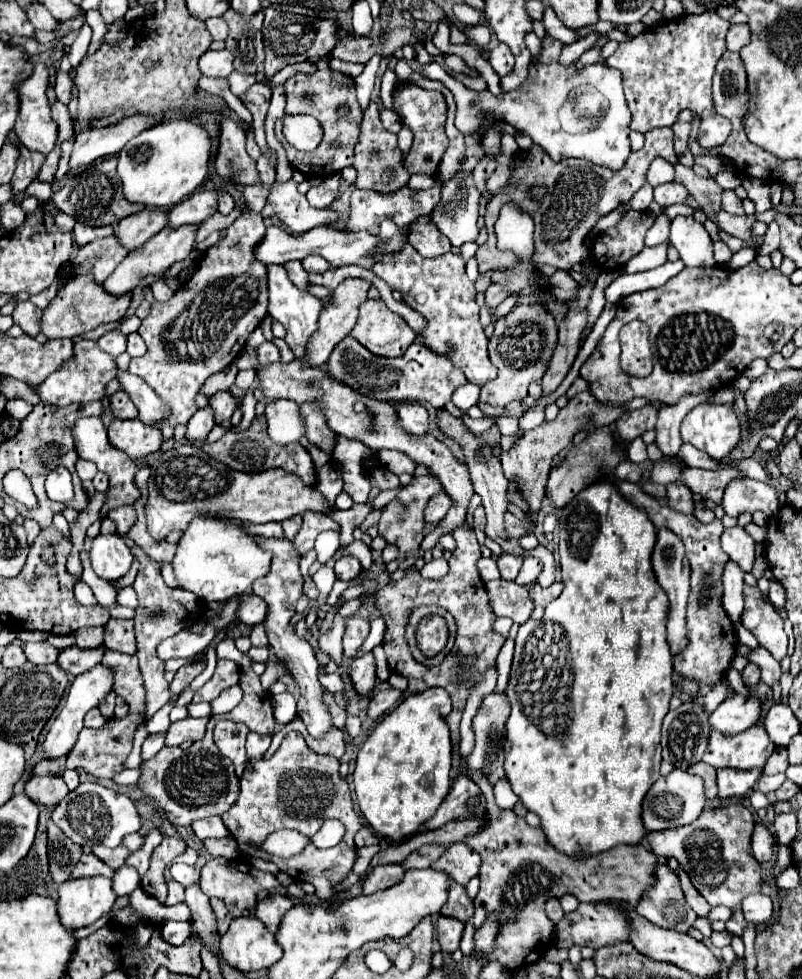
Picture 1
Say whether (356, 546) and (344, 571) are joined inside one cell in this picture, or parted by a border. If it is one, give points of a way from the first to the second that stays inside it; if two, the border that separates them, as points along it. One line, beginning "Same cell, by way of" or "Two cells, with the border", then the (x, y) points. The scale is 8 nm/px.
Two cells, with the border (343, 555), (351, 555), (352, 557), (359, 559), (364, 572)

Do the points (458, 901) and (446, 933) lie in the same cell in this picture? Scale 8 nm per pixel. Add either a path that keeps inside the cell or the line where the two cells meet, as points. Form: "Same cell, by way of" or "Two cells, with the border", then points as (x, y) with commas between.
Two cells, with the border (439, 915), (445, 917), (452, 917), (453, 919), (462, 921), (465, 924)

